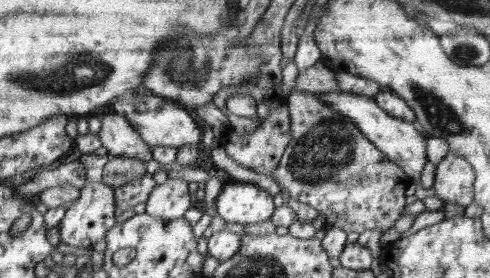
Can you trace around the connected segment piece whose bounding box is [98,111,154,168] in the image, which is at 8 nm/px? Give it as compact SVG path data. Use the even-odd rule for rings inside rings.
M104 111L103 118L101 120L102 126L98 133L101 140L102 147L108 149L108 155L114 157L128 157L136 158L136 160L142 160L150 168L154 166L152 150L150 145L146 144L146 141L142 140L140 133L130 125L130 123L120 114Z

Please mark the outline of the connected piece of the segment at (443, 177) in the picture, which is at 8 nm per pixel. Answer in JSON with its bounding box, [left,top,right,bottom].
[433,150,474,208]

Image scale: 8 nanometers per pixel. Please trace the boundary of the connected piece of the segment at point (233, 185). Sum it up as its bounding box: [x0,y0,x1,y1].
[216,180,274,225]

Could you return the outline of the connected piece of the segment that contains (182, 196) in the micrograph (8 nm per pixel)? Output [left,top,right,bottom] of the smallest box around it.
[145,178,190,220]

